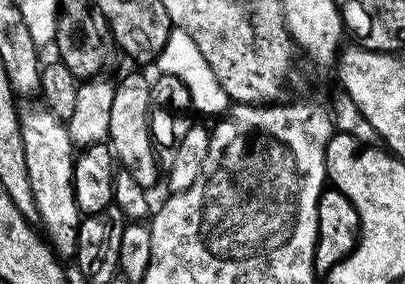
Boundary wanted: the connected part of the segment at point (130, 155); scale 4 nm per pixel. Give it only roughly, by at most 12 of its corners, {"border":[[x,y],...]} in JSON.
{"border":[[149,80],[113,93],[107,142],[133,184],[151,189],[156,164]]}

